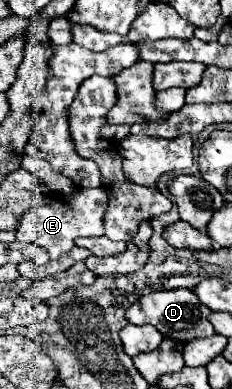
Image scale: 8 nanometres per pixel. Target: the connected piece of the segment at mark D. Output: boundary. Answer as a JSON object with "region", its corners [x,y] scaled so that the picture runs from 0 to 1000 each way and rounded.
{"region":[[[741,743],[741,748],[681,748],[603,763],[569,789],[543,794],[543,820],[586,835],[664,835],[707,866],[750,871],[750,877],[828,877],[862,866],[914,866],[922,846],[914,830],[897,825],[905,794],[853,774],[836,748],[819,743]]]}

